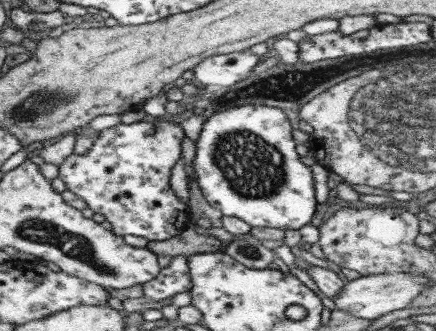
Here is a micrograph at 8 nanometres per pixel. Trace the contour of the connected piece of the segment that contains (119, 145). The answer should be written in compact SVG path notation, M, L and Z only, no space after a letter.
M147 118L132 125L119 124L99 132L93 147L85 155L71 155L59 166L59 179L65 183L67 191L81 197L94 213L101 213L112 225L112 232L118 236L144 237L147 241L167 241L173 239L187 227L190 214L185 204L171 189L171 171L182 157L185 132L181 126L167 120Z

